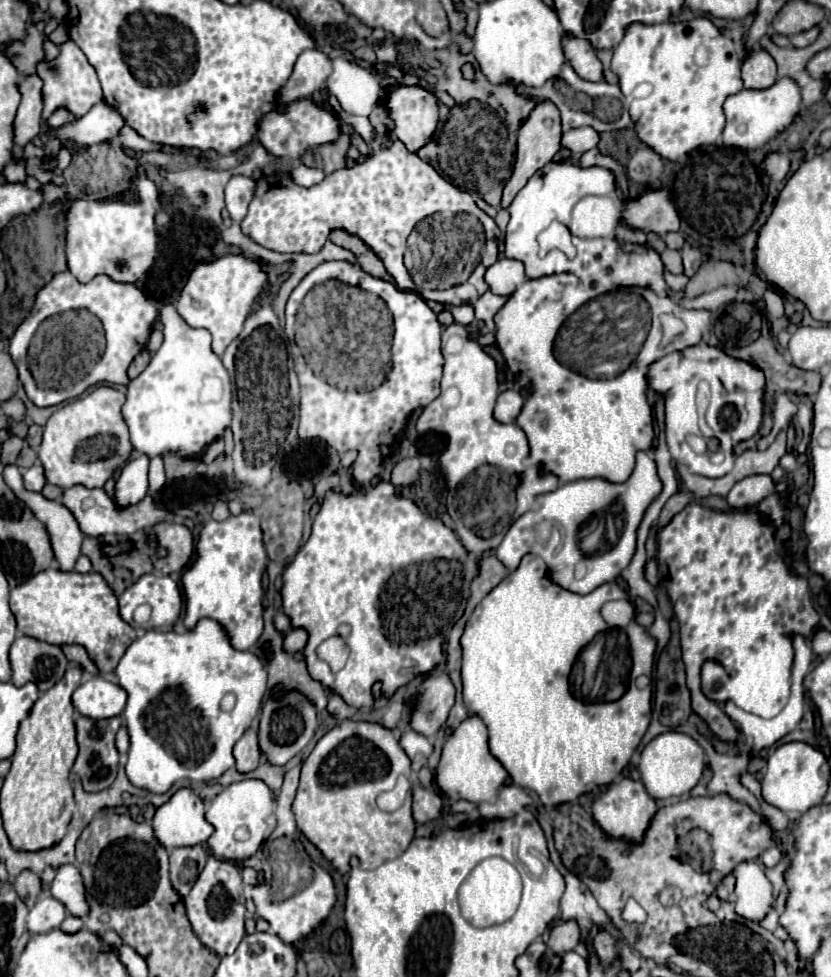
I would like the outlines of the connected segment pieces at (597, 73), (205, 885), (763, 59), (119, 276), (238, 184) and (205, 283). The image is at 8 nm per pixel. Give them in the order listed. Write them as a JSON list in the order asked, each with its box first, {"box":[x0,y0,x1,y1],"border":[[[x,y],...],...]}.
[{"box":[562,38,604,82],"border":[[[562,38],[564,56],[570,62],[570,66],[576,70],[576,74],[590,82],[602,82],[604,70],[602,62],[596,56],[596,50],[590,46],[590,42],[580,38]]]},{"box":[184,856,246,956],"border":[[[210,856],[206,862],[206,868],[198,876],[188,898],[184,898],[184,906],[186,906],[186,914],[192,924],[194,934],[200,938],[200,942],[206,948],[216,952],[218,956],[232,954],[238,948],[240,940],[246,934],[244,930],[246,900],[244,900],[242,876],[236,866]]]},{"box":[742,46,776,90],"border":[[[742,46],[742,50],[744,50],[744,56],[742,56],[742,82],[744,82],[744,88],[760,90],[760,88],[772,86],[772,82],[776,80],[776,62],[774,62],[774,58],[766,50],[762,50],[762,48],[746,50]]]},{"box":[66,170,160,282],"border":[[[138,170],[134,182],[136,200],[76,200],[68,210],[66,228],[66,258],[68,270],[78,282],[90,282],[96,274],[106,274],[116,282],[136,282],[144,278],[156,256],[158,234],[154,214],[160,210],[158,186]]]},{"box":[226,176,256,222],"border":[[[232,176],[226,188],[226,208],[234,222],[242,222],[250,200],[254,198],[256,182],[248,176]]]},{"box":[176,252,268,356],"border":[[[248,252],[226,254],[212,262],[198,262],[176,298],[178,314],[192,328],[206,328],[212,334],[212,350],[222,356],[232,340],[236,340],[244,328],[246,318],[260,308],[262,296],[268,290],[268,272],[262,268],[262,260]]]}]

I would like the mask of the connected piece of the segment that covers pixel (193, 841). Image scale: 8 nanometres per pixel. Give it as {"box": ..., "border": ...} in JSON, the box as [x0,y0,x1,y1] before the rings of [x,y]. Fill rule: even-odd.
{"box":[152,788,214,850],"border":[[[180,788],[176,794],[170,796],[170,800],[166,804],[156,808],[156,814],[152,818],[154,836],[166,850],[180,848],[180,846],[204,844],[214,834],[214,826],[206,822],[204,814],[206,814],[206,810],[204,810],[202,798],[192,788]]]}

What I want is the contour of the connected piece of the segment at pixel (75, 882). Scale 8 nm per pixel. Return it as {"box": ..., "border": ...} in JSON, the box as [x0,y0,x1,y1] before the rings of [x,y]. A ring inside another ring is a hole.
{"box":[50,866,90,918],"border":[[[60,866],[56,870],[56,878],[52,880],[50,892],[56,900],[60,900],[66,910],[76,918],[86,918],[90,914],[90,906],[86,900],[86,888],[82,876],[76,866]]]}

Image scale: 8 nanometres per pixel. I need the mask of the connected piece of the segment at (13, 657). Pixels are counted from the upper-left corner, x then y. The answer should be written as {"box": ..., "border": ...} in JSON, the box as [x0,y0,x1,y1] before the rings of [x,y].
{"box":[10,636,68,692],"border":[[[18,636],[10,648],[10,664],[12,664],[12,684],[14,686],[24,686],[26,682],[34,682],[38,686],[40,692],[50,690],[56,682],[60,682],[60,678],[64,678],[66,670],[68,670],[68,660],[62,652],[60,646],[42,642],[42,640],[34,640],[28,636]]]}

